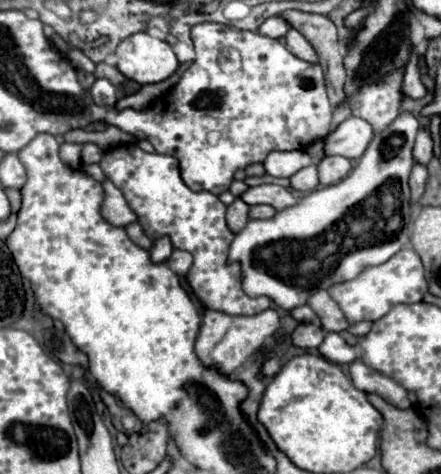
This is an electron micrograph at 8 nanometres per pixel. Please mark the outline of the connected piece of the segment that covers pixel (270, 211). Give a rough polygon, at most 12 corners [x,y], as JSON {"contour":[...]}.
{"contour":[[254,205],[252,219],[270,219],[276,209],[270,205]]}

